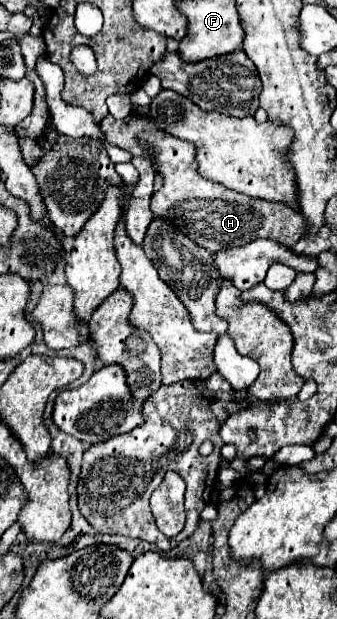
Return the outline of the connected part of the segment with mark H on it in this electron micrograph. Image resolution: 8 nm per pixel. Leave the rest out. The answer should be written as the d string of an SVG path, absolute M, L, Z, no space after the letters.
M107 115L101 121L101 129L111 145L117 145L129 151L131 155L147 155L147 151L143 149L145 141L155 147L153 155L163 175L163 187L151 197L151 211L157 217L173 221L173 225L181 229L181 233L185 233L199 247L217 253L223 249L247 245L261 237L277 239L279 243L293 247L307 233L307 223L303 221L303 215L289 209L287 205L247 197L243 193L227 189L225 185L201 177L195 165L195 145L163 133L155 127L151 119L135 115L129 115L127 119L113 119L111 115Z

